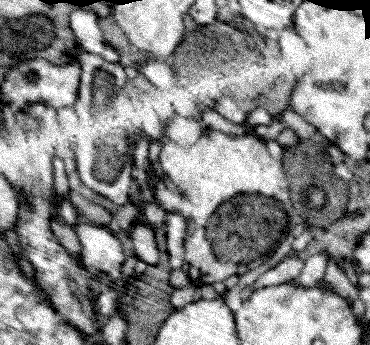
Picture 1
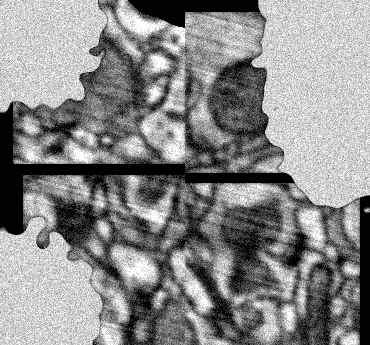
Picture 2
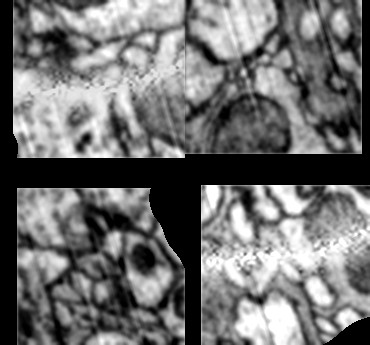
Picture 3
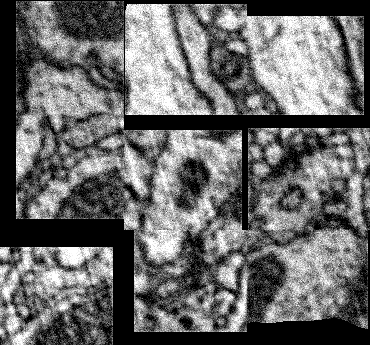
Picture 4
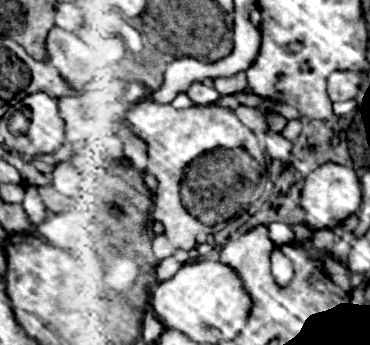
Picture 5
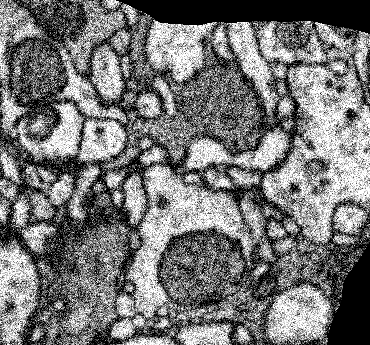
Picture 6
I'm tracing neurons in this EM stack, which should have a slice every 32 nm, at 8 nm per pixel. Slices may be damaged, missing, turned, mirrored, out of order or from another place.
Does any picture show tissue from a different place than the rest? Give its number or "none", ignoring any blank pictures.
4

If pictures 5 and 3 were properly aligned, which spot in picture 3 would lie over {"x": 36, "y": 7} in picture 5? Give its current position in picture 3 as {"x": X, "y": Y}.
{"x": 345, "y": 291}

